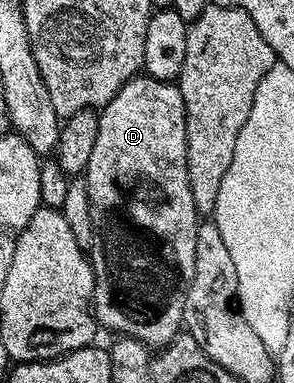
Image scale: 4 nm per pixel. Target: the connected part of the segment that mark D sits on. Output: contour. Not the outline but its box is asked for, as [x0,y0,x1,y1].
[85,75,201,347]

